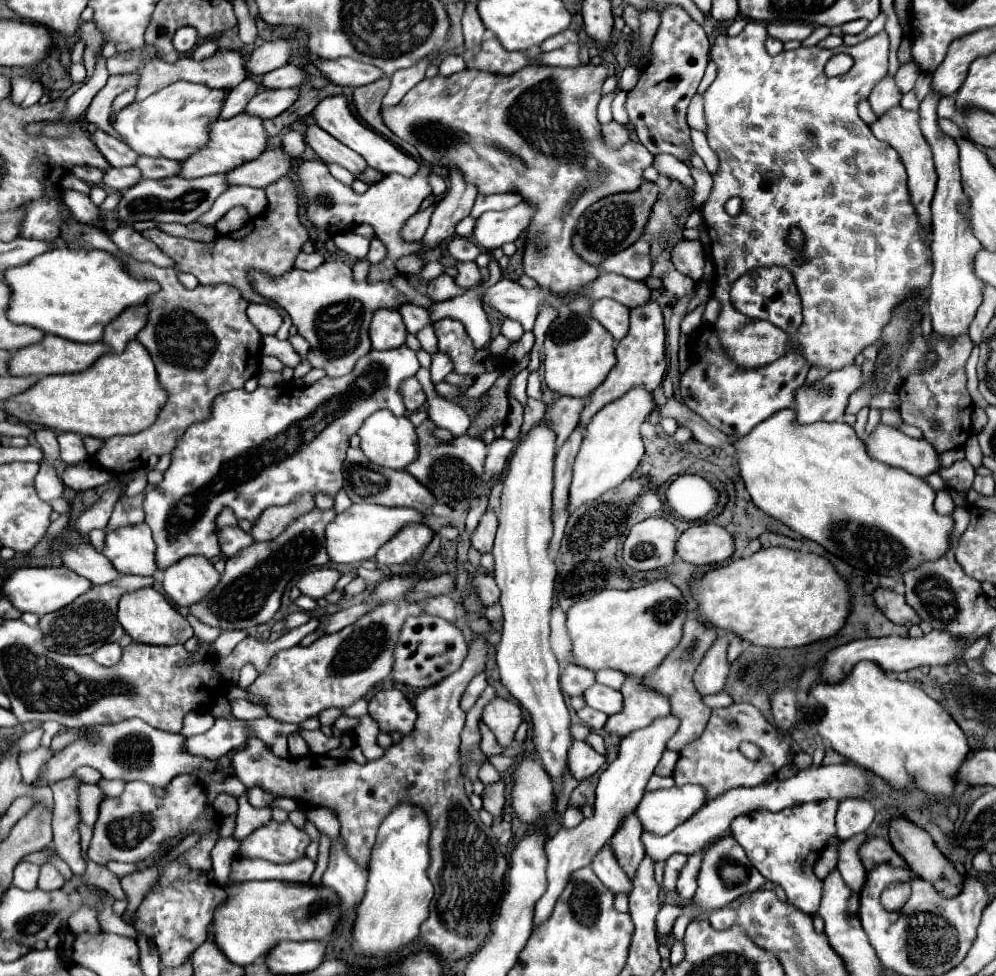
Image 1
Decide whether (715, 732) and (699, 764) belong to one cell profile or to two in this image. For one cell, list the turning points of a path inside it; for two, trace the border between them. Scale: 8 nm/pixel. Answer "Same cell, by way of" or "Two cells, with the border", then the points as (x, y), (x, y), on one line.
Same cell, by way of (714, 747)

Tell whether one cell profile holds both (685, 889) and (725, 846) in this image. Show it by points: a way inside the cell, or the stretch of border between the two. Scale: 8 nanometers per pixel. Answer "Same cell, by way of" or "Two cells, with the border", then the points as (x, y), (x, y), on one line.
Two cells, with the border (693, 899), (696, 894), (697, 874), (700, 872), (703, 851)

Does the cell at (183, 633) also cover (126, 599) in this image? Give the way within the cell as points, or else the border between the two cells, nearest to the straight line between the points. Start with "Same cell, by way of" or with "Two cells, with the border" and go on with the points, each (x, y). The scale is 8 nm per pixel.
Same cell, by way of (179, 629)

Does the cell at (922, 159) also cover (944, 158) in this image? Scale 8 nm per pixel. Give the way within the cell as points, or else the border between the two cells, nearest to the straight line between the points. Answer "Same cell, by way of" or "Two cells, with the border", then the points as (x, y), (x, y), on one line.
Two cells, with the border (918, 112), (920, 114), (920, 127), (932, 148), (937, 171), (937, 183), (931, 202), (930, 235)

